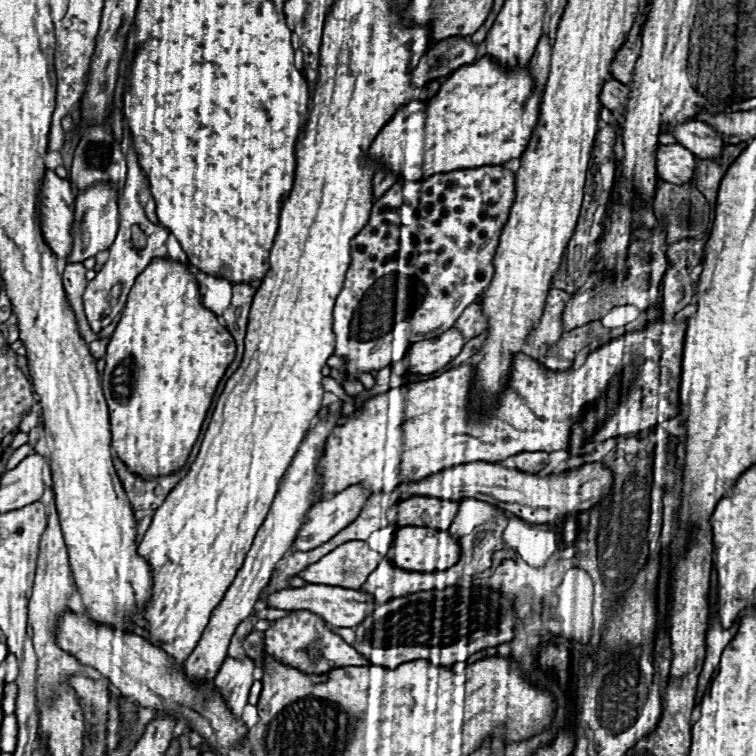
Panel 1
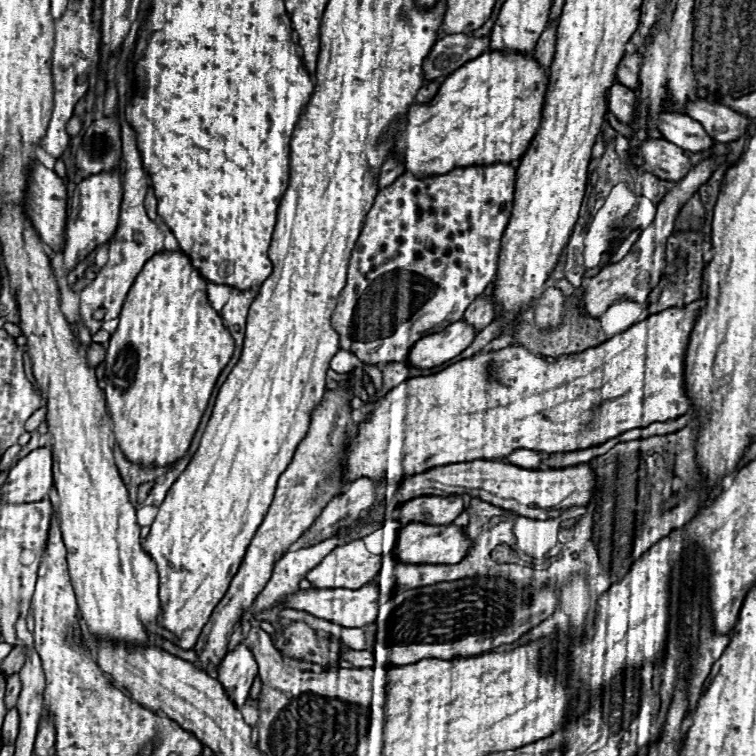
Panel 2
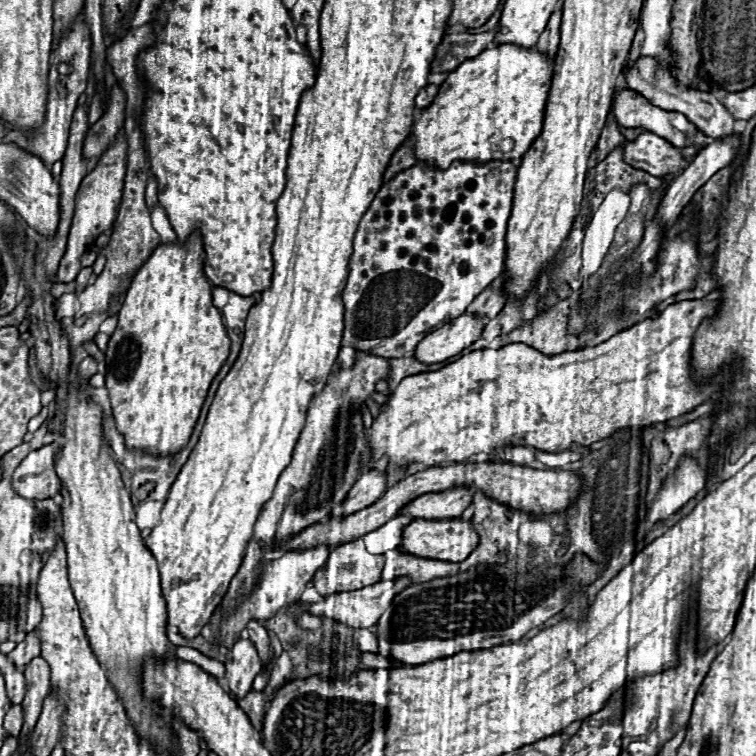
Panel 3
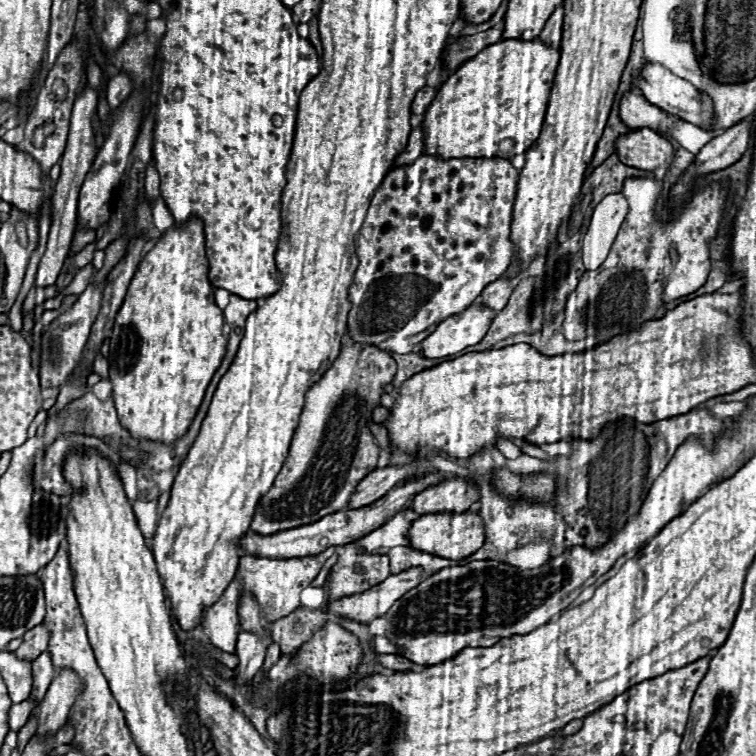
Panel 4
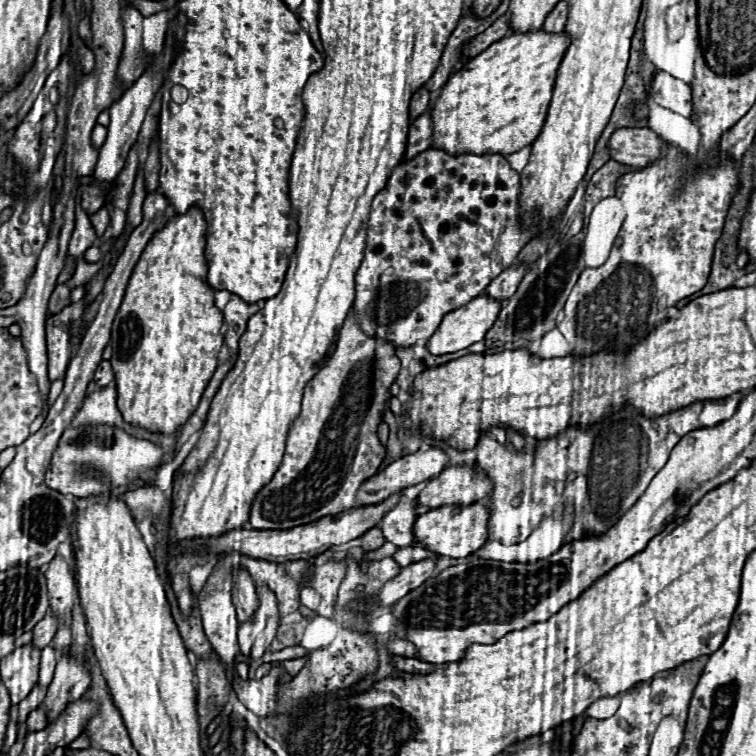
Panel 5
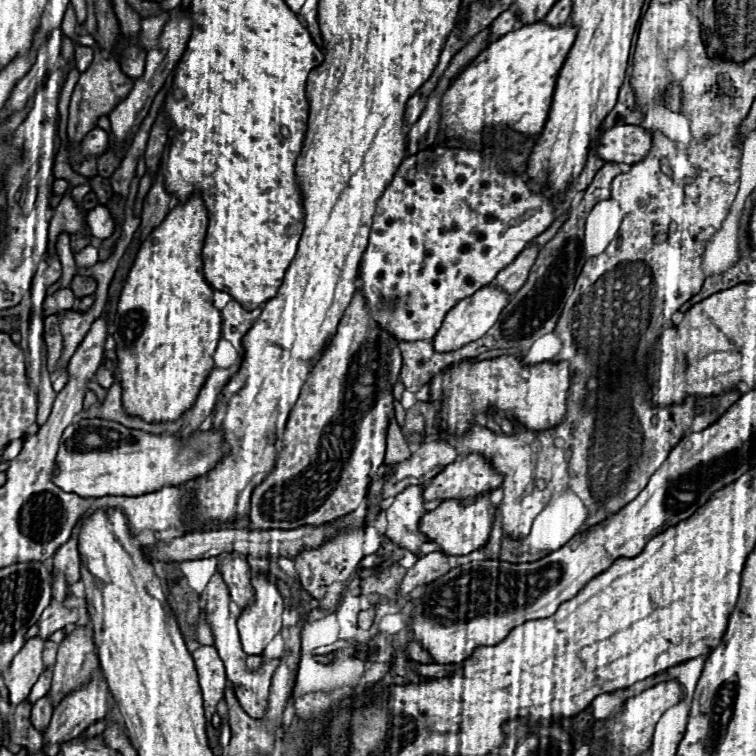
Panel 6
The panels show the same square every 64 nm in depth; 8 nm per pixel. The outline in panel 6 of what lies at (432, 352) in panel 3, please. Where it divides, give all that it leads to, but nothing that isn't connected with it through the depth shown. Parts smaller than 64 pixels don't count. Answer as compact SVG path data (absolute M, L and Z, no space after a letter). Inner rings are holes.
M490 284L480 288L474 296L458 302L446 314L446 318L442 322L442 328L434 336L434 350L436 352L452 352L452 350L458 350L458 348L470 344L470 342L480 340L494 326L494 322L498 320L498 316L504 310L506 304L508 304L508 294L504 290L500 290L500 288L492 288Z

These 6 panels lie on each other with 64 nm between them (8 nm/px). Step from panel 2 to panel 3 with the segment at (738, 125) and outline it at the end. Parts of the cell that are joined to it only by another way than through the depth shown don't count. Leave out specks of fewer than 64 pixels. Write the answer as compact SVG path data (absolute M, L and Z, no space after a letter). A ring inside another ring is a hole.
M640 56L630 68L624 68L624 80L626 80L626 88L642 94L644 98L648 98L654 106L658 106L662 110L684 114L690 122L694 122L710 138L726 138L734 132L732 124L736 122L736 118L732 118L732 114L712 94L698 92L692 88L680 90L676 86L674 76L668 70L658 70L656 60L650 56Z

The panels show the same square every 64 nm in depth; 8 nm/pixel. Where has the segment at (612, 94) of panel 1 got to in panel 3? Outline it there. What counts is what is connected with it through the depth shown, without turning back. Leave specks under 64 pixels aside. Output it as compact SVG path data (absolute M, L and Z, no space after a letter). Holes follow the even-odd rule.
M616 88L612 112L620 126L646 128L660 138L666 138L676 148L686 148L686 140L700 132L684 114L652 106L644 96L626 88Z

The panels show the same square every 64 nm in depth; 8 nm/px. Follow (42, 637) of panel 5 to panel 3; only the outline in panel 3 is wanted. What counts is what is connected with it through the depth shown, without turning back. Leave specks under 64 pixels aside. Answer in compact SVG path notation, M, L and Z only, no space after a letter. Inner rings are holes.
M30 632L26 634L26 640L19 643L10 654L8 654L8 660L18 666L18 668L24 668L32 658L40 656L40 640L36 636L36 632Z

